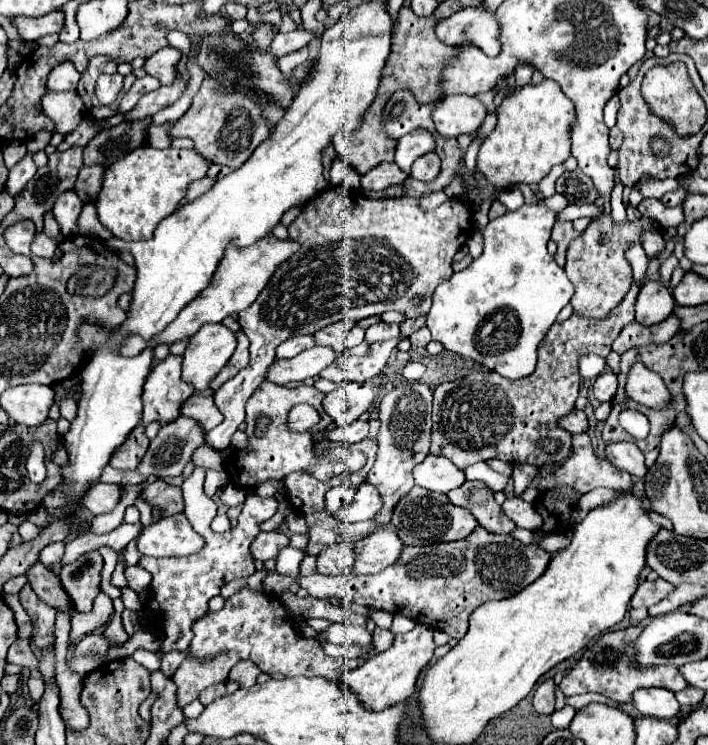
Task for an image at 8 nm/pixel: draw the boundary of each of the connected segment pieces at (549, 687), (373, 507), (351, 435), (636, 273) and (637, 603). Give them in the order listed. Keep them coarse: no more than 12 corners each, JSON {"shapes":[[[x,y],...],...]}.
{"shapes":[[[553,679],[541,683],[533,695],[533,709],[555,711]],[[361,485],[353,503],[333,517],[347,523],[367,521],[381,509],[373,485]],[[359,419],[347,427],[335,427],[325,437],[335,443],[357,443],[369,433]],[[641,245],[627,251],[627,261],[633,267],[633,283],[643,285],[647,259]],[[663,579],[645,581],[631,607],[651,607],[673,591]]]}

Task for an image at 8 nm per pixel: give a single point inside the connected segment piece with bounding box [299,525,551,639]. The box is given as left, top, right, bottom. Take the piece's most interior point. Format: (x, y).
(439, 585)

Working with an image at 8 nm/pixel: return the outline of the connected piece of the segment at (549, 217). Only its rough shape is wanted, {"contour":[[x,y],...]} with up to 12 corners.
{"contour":[[555,211],[478,231],[483,255],[433,295],[447,351],[507,379],[573,285],[547,253]]}

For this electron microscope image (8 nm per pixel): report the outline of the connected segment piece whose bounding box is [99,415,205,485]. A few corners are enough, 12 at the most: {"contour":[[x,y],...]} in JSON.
{"contour":[[179,417],[159,429],[139,469],[107,465],[99,481],[135,485],[177,477],[205,443],[203,427]]}

